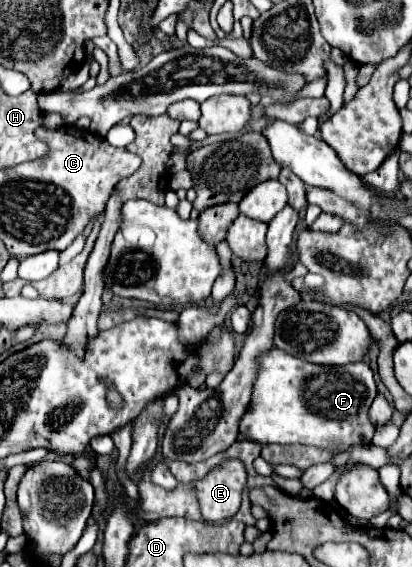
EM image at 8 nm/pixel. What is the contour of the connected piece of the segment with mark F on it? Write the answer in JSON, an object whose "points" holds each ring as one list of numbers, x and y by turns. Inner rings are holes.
{"points":[[269,349,257,357,259,373,251,403,241,419,239,433,255,443,315,445,323,449,371,443,373,425,367,419,377,389,367,363,315,365,281,349]]}

